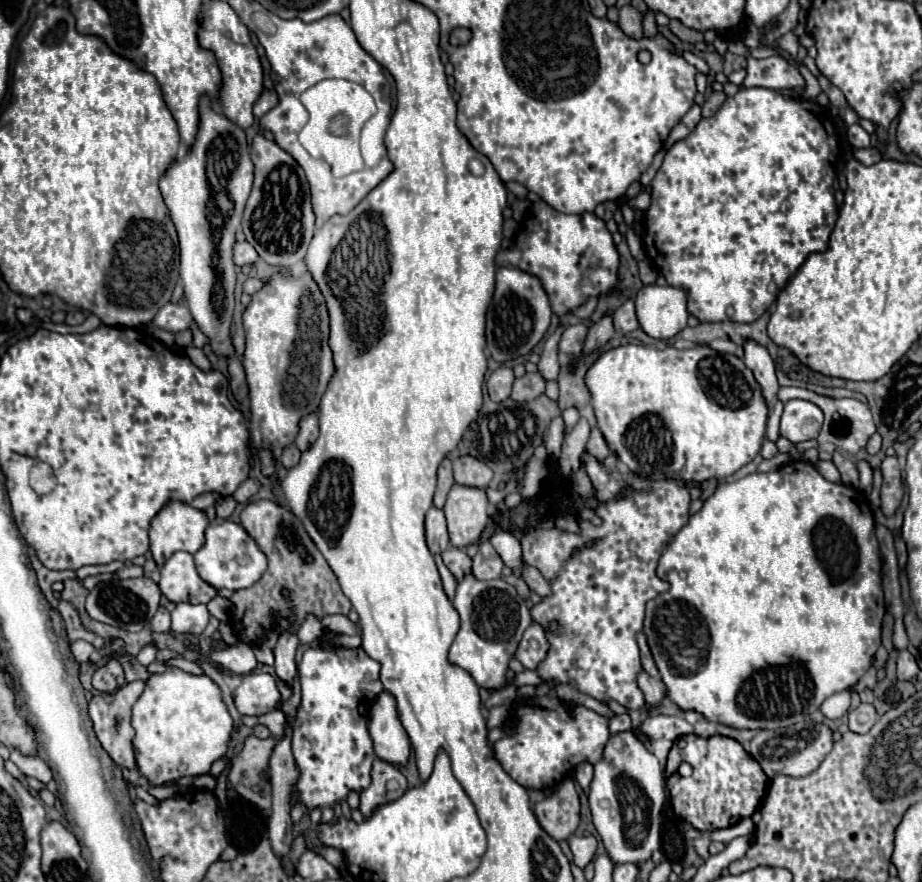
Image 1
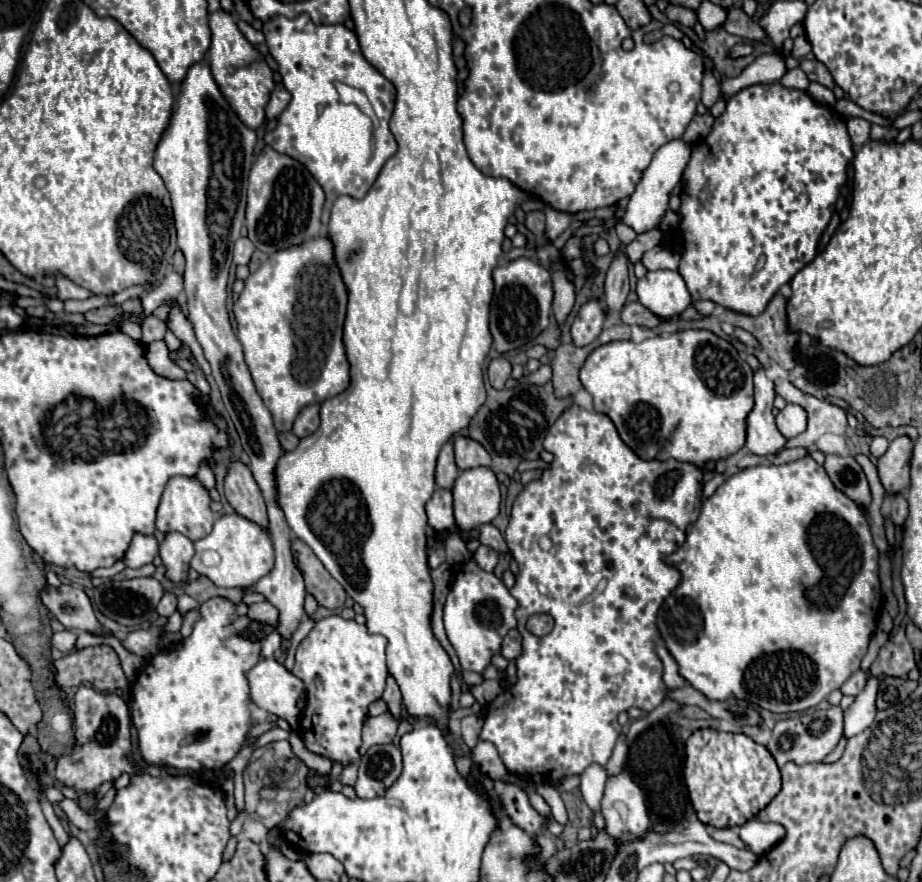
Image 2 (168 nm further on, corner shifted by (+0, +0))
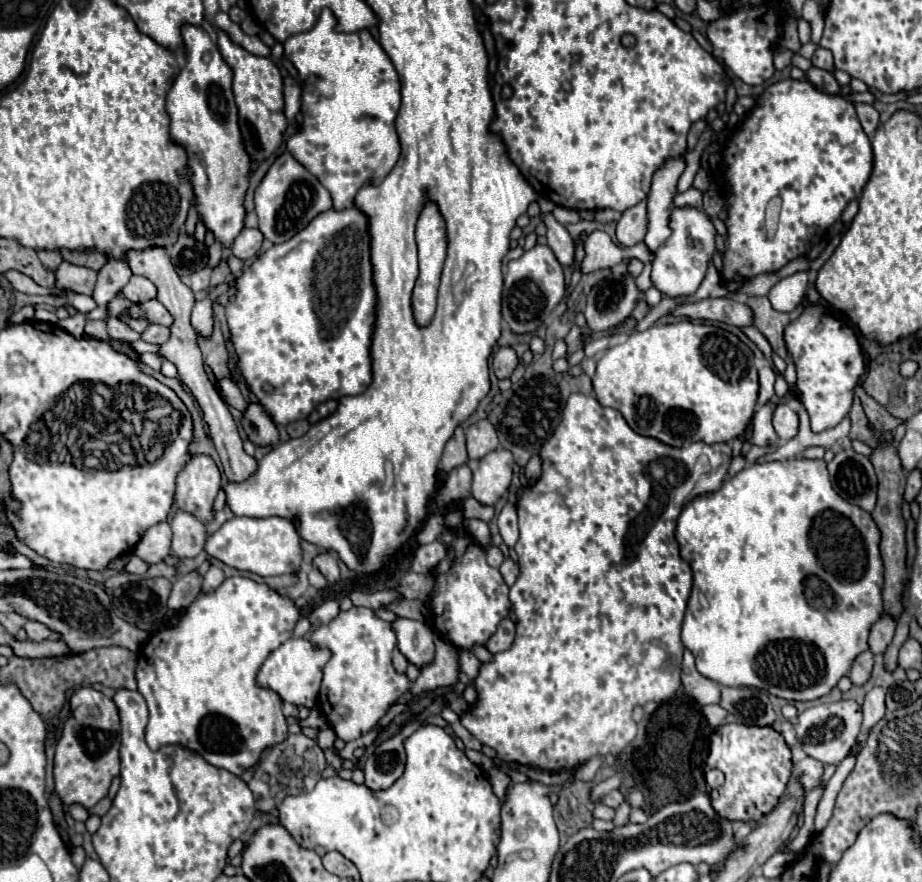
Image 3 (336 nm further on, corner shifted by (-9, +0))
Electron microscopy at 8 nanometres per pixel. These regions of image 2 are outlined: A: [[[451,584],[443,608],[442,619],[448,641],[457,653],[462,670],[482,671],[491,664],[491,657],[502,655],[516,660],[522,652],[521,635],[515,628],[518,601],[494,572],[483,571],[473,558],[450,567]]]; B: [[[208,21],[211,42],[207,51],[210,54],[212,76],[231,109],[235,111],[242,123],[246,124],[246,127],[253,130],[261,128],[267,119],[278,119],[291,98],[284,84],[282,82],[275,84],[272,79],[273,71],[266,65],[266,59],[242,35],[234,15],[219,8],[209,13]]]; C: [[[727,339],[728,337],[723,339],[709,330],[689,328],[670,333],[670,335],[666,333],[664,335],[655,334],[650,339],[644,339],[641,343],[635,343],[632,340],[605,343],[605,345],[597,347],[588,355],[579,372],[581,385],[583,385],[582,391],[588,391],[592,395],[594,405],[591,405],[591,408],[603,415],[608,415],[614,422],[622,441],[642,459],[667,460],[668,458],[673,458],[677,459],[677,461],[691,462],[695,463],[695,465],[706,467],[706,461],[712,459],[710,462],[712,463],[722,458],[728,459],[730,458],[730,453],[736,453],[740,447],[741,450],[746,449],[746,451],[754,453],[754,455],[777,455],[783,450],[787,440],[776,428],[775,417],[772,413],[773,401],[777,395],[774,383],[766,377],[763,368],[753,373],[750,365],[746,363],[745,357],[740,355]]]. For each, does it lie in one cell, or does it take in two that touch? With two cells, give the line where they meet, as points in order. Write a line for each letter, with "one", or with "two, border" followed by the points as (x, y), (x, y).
A: two, border (514, 628), (511, 628), (501, 639), (499, 653)
B: two, border (275, 84), (264, 108), (264, 115), (267, 118)
C: two, border (753, 373), (753, 405), (745, 417), (744, 448)

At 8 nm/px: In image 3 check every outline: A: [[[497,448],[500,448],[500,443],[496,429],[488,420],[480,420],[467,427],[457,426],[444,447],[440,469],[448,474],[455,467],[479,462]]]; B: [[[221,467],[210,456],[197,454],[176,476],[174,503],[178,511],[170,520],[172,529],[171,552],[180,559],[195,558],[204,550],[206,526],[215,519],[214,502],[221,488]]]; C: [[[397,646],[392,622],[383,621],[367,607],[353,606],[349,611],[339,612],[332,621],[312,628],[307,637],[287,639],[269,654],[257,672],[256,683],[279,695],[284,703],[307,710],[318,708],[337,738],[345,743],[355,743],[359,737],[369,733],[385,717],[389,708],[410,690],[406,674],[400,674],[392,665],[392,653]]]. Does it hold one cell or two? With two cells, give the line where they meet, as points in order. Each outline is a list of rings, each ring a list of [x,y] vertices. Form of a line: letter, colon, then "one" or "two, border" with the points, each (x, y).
A: two, border (465, 427), (463, 430), (465, 449), (470, 462)
B: two, border (178, 510), (190, 512), (206, 525)
C: two, border (307, 637), (314, 647), (325, 648), (330, 653), (322, 667), (317, 706)

